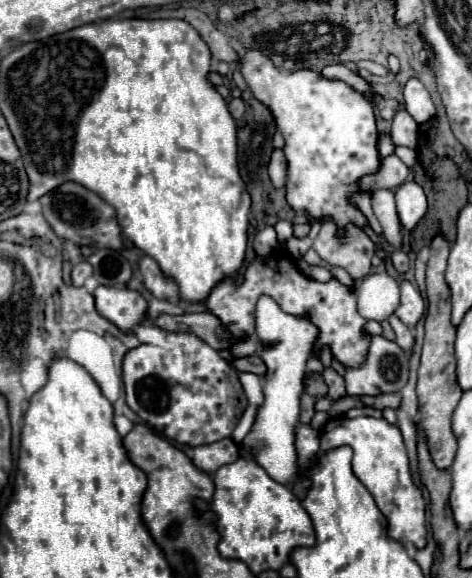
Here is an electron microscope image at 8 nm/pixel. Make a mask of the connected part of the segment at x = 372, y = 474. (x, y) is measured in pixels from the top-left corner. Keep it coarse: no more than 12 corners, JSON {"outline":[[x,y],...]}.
{"outline":[[335,417],[321,449],[349,445],[353,473],[387,535],[427,545],[425,499],[401,431],[383,417]]}

